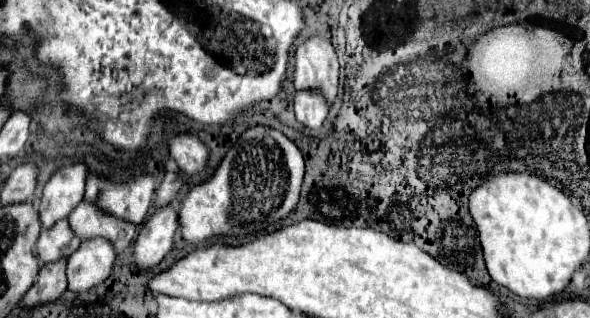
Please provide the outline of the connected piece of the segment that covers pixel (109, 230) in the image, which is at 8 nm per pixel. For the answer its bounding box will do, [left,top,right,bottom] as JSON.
[68,201,136,255]

